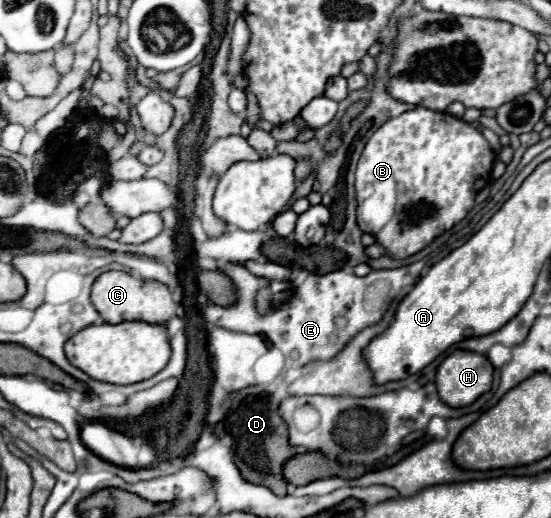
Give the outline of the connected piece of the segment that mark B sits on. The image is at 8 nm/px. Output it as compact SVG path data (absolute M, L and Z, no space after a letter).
M414 108L404 112L396 118L384 122L366 142L364 152L358 160L356 168L356 222L362 232L368 232L376 238L380 246L384 246L386 254L404 260L428 244L434 238L448 232L452 226L462 222L466 214L474 206L476 194L488 184L496 154L490 148L488 140L470 126L468 122L448 114L448 112L434 112L428 108Z

